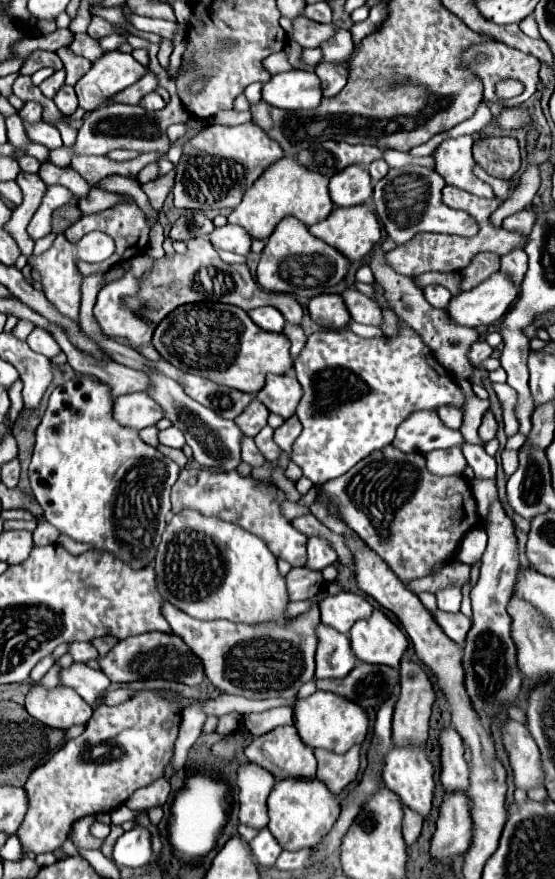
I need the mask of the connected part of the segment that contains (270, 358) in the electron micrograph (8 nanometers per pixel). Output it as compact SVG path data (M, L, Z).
M188 303L168 313L154 329L156 351L184 373L192 373L226 387L258 393L268 373L284 375L292 369L290 341L282 333L262 331L246 311L224 303Z

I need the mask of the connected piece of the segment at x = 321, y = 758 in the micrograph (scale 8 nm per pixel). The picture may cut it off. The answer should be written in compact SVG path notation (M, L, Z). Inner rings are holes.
M354 745L348 753L338 755L326 749L314 749L314 757L318 761L318 779L334 793L342 793L348 787L360 769L360 747Z

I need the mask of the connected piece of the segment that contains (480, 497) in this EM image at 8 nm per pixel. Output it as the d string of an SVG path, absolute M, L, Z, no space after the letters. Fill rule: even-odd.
M472 479L470 481L470 487L472 487L472 493L478 501L478 507L480 507L480 515L482 515L482 521L486 525L486 515L488 515L488 505L490 501L494 501L496 497L496 483L494 479Z

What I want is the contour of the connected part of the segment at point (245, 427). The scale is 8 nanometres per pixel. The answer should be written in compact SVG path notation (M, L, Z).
M254 399L234 421L246 433L246 437L254 437L266 425L266 419L268 419L268 409L258 399Z

